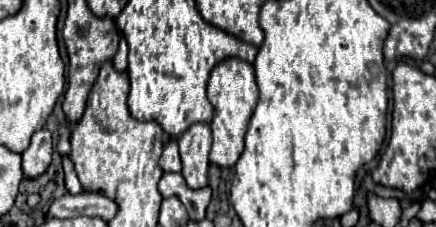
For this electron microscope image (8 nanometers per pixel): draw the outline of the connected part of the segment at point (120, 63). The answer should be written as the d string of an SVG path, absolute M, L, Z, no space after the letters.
M118 28L118 36L120 36L120 48L118 48L116 56L114 56L114 68L116 68L118 72L122 72L122 70L128 66L128 44L126 44L124 34L122 34L120 28Z

